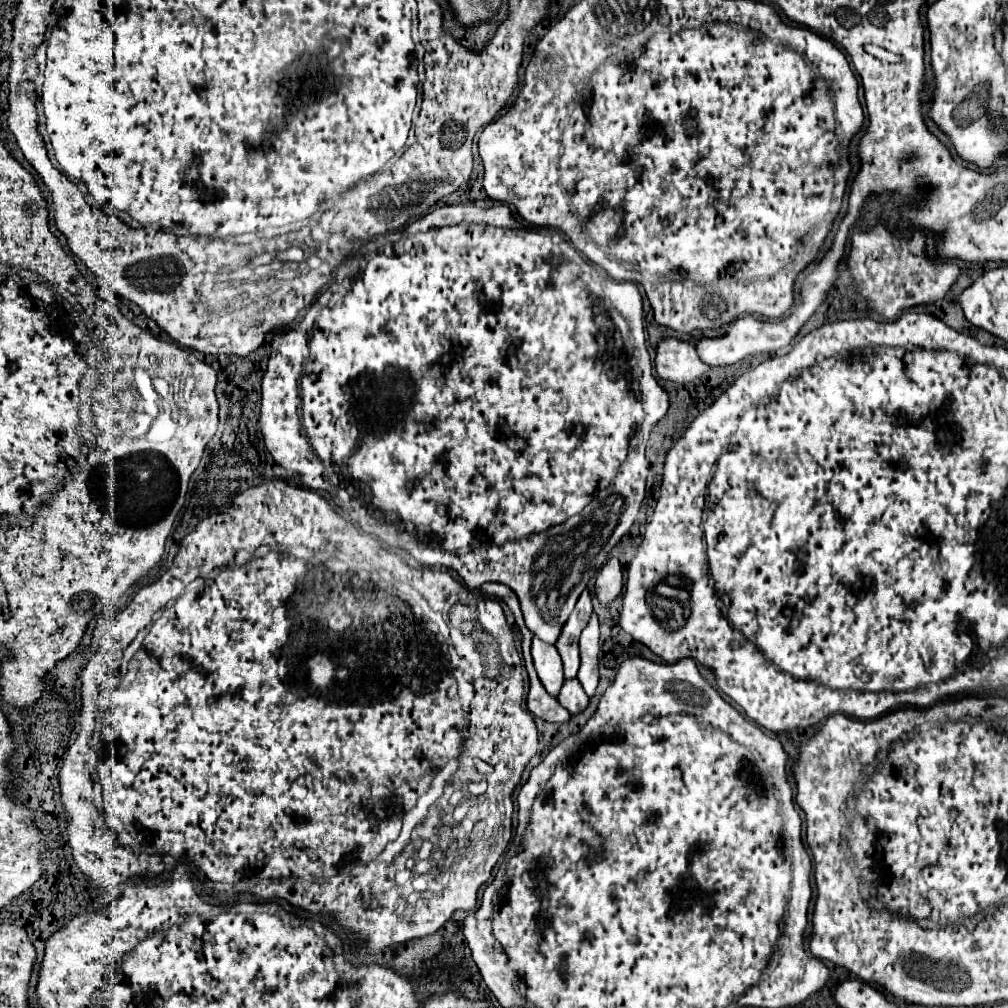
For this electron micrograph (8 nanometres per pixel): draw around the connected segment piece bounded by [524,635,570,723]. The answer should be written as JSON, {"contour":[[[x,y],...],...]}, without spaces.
{"contour":[[[524,635],[524,665],[526,665],[526,671],[528,671],[528,677],[530,677],[530,693],[528,693],[528,711],[534,713],[536,717],[544,719],[544,721],[552,721],[552,723],[564,723],[570,719],[570,711],[564,709],[556,697],[548,697],[544,685],[540,683],[536,671],[534,671],[534,665],[532,665],[532,657],[530,657],[530,651],[528,651],[528,639],[530,635]]]}

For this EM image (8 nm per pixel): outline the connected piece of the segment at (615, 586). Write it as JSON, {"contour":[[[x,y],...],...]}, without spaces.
{"contour":[[[610,557],[596,579],[596,597],[602,605],[610,605],[622,591],[622,567],[616,557]]]}

